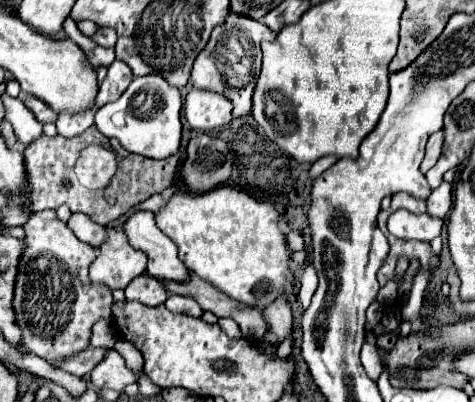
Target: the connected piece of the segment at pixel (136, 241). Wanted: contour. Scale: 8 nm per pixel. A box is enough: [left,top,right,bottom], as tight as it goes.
[122,210,188,280]

